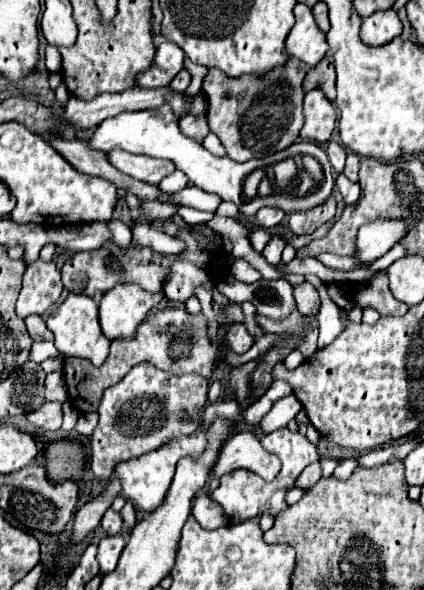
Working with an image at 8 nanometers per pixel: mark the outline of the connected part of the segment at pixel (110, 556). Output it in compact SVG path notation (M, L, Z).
M122 534L106 536L106 538L100 540L100 544L98 544L98 562L100 562L102 574L108 574L116 568L120 552L124 550L124 544L126 544L126 540L124 540Z

